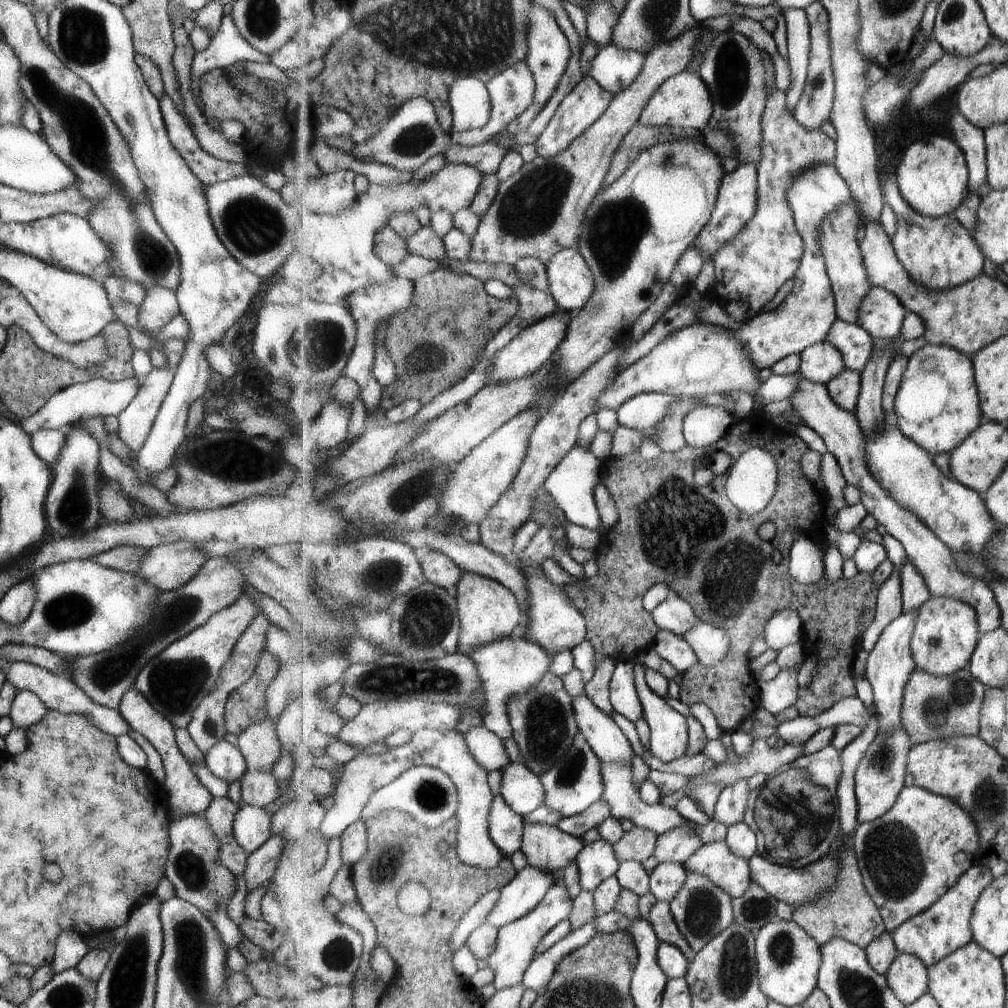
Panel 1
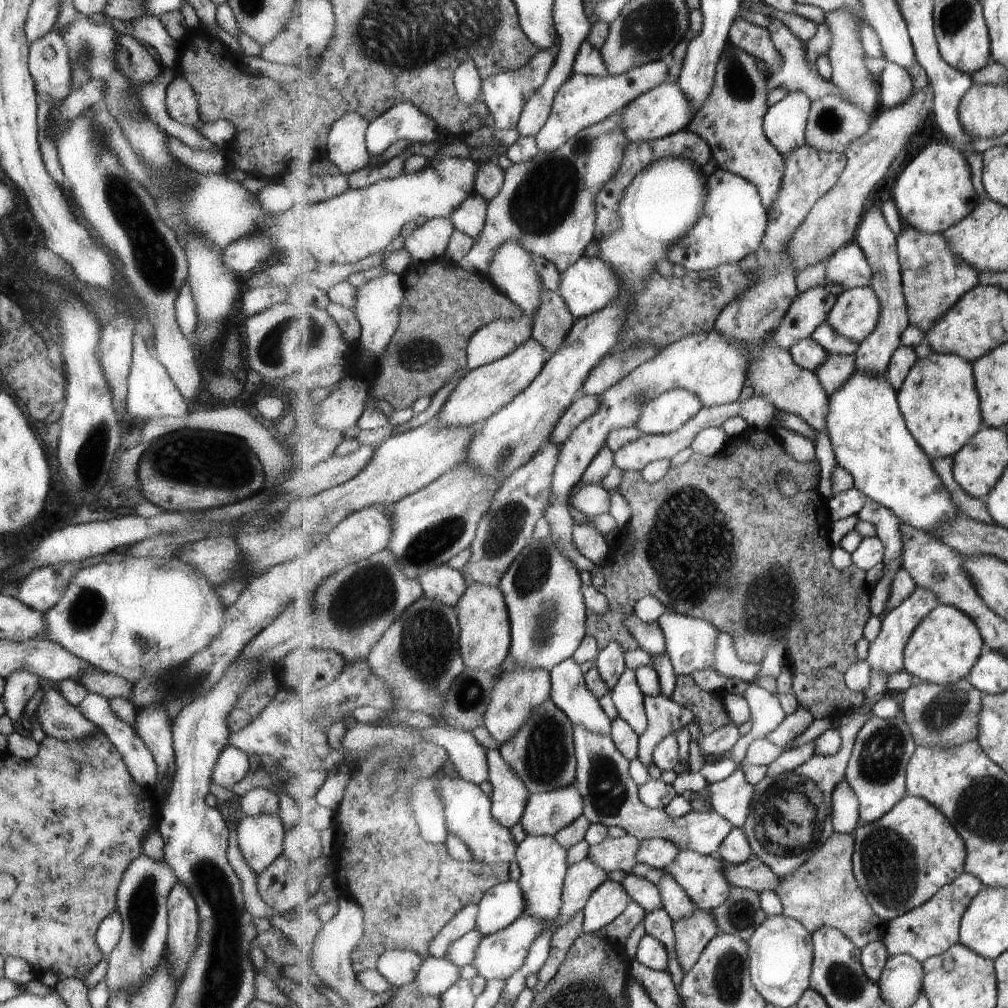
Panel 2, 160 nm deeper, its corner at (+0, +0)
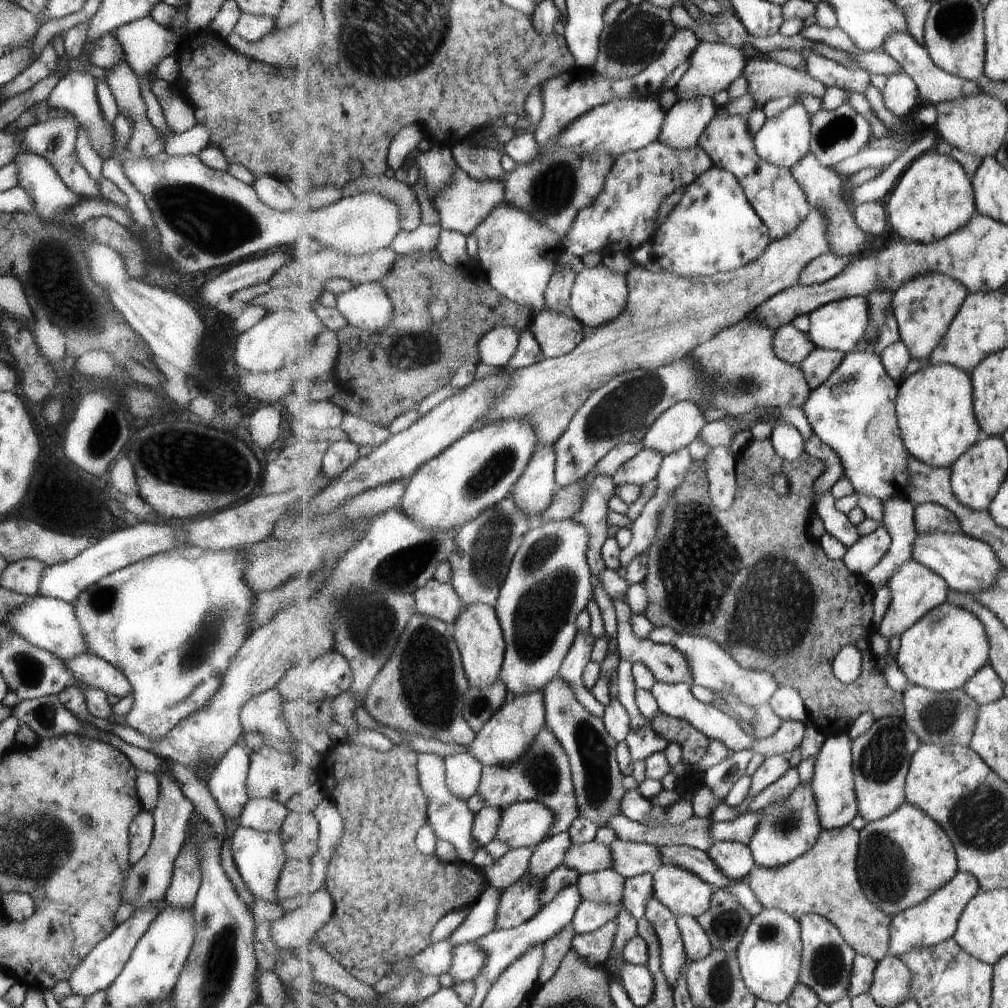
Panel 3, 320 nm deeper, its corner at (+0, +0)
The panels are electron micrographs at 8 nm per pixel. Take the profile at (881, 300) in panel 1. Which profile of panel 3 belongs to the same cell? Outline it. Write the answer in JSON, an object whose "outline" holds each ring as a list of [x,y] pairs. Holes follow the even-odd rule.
{"outline":[[[865,296],[845,298],[826,306],[817,308],[808,315],[810,329],[806,332],[818,348],[826,350],[840,350],[845,353],[857,351],[857,345],[863,340],[870,323],[870,305]]]}

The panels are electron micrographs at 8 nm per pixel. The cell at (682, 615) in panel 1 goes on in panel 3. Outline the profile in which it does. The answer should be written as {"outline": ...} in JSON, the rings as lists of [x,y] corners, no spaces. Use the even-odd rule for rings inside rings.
{"outline":[[[659,626],[651,632],[652,642],[673,646],[675,650],[685,654],[691,674],[693,674],[693,685],[700,685],[715,692],[729,692],[735,694],[739,700],[747,702],[752,708],[761,704],[767,704],[773,699],[775,692],[779,689],[777,680],[769,670],[755,671],[744,669],[730,655],[717,640],[709,636],[697,636],[697,634],[685,634],[677,632],[669,626]]]}

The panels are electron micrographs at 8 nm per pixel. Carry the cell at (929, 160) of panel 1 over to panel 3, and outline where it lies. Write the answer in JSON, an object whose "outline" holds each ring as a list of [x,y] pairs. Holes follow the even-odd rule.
{"outline":[[[935,150],[928,151],[913,162],[901,176],[899,184],[887,198],[886,212],[889,215],[889,223],[891,223],[893,231],[903,239],[929,244],[929,242],[947,238],[967,226],[977,213],[976,193],[972,178],[968,176],[963,164],[959,164],[957,160]]]}

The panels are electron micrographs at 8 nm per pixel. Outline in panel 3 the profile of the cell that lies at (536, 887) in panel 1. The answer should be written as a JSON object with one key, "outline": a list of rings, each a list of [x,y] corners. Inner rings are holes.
{"outline":[[[489,887],[483,892],[478,903],[473,906],[471,916],[463,922],[457,932],[449,936],[449,942],[457,945],[465,945],[481,940],[483,936],[495,932],[497,928],[497,914],[503,902],[504,890]]]}

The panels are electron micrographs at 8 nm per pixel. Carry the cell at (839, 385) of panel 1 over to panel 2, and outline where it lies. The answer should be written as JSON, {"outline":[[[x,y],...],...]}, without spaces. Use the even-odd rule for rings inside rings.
{"outline":[[[828,354],[825,364],[818,368],[817,376],[824,385],[825,392],[836,391],[857,369],[854,355]]]}

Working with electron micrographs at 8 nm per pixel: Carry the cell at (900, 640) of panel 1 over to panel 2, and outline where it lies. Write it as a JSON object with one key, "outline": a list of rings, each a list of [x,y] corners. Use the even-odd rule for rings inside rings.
{"outline":[[[918,586],[904,603],[901,603],[897,608],[881,617],[881,631],[869,646],[868,661],[872,668],[885,670],[889,676],[896,672],[905,671],[904,650],[911,635],[939,605],[940,598],[931,589]]]}

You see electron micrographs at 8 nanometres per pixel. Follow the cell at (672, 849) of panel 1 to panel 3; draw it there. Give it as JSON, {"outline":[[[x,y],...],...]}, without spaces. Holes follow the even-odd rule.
{"outline":[[[615,839],[610,846],[613,858],[615,858],[612,868],[625,879],[649,872],[655,875],[655,872],[663,866],[661,854],[657,850],[659,846],[620,839]]]}

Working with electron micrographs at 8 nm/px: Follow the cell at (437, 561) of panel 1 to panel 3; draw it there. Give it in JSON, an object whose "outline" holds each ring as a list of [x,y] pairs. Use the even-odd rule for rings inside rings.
{"outline":[[[434,578],[414,594],[418,613],[443,620],[451,627],[466,607],[465,602],[459,598],[459,592],[455,590],[453,582],[439,582]]]}

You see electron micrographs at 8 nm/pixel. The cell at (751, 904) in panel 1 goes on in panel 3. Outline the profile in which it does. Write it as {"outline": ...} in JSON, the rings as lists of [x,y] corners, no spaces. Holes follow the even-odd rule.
{"outline":[[[717,889],[709,912],[697,917],[697,922],[709,934],[714,950],[735,950],[753,922],[753,914],[735,900],[727,890]]]}

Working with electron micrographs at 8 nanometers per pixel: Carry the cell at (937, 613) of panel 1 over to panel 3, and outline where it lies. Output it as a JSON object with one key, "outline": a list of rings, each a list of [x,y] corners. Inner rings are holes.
{"outline":[[[949,601],[927,612],[900,640],[896,664],[909,676],[911,683],[937,693],[964,688],[989,663],[991,650],[985,626],[973,612]]]}

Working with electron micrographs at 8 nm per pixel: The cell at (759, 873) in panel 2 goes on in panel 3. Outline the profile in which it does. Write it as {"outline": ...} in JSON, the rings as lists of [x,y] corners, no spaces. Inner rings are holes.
{"outline":[[[684,845],[663,846],[657,850],[661,854],[663,865],[675,864],[685,870],[691,870],[716,889],[729,888],[731,884],[739,882],[725,876],[725,872],[721,872],[721,868],[717,868],[717,864],[713,862],[713,858],[703,850]]]}

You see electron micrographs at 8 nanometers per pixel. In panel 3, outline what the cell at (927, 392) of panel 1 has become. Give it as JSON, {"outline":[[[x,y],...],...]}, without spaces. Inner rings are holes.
{"outline":[[[927,364],[921,370],[907,376],[900,384],[897,399],[899,426],[909,453],[926,464],[934,467],[952,467],[977,442],[984,437],[980,422],[975,413],[975,392],[972,374],[952,364]]]}

